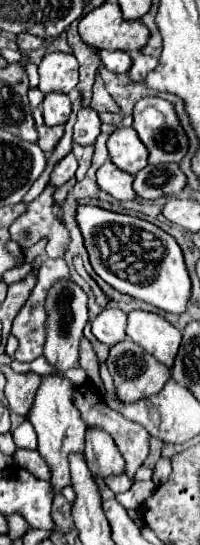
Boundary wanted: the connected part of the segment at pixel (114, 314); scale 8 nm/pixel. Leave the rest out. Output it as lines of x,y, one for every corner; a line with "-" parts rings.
106,307
94,321
92,321
92,333
96,335
98,341
106,343
106,345
114,345
120,343
126,333
126,313
122,313
120,309
112,309

